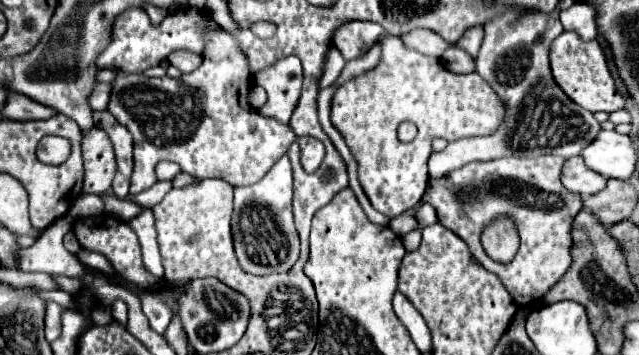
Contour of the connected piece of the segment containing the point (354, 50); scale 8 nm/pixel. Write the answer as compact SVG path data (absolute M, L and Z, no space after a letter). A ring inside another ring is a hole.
M349 22L335 32L333 42L335 42L337 50L341 52L341 56L349 62L349 60L355 60L355 58L363 56L383 36L385 36L385 30L383 30L381 24Z

